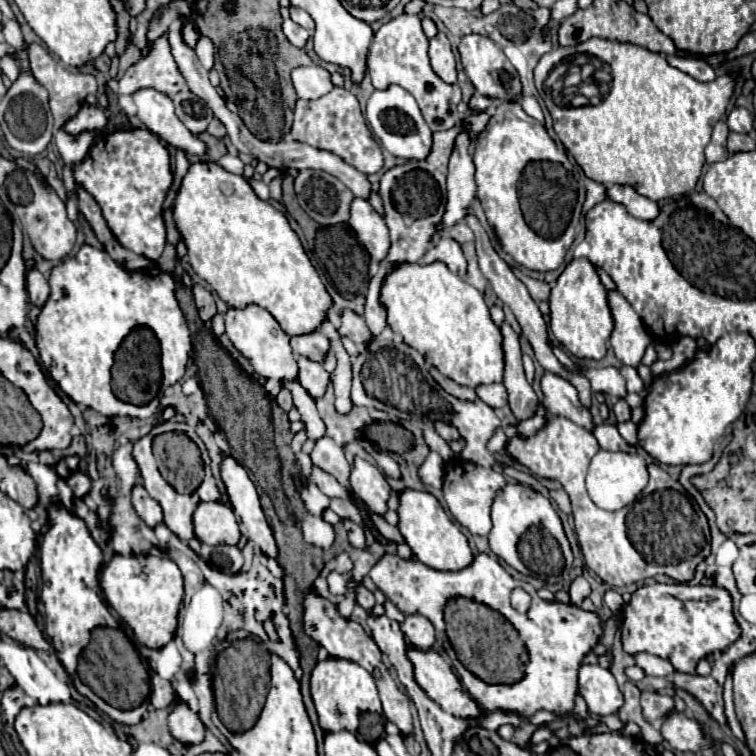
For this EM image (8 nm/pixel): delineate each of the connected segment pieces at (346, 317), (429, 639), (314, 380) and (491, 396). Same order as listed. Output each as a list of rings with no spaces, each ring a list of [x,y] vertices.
[[[344,310],[342,324],[340,324],[340,336],[348,336],[356,344],[368,344],[372,342],[372,332],[368,330],[362,316],[354,314],[352,310]]]
[[[420,614],[406,616],[406,620],[402,622],[402,632],[404,632],[406,640],[418,650],[428,650],[436,640],[432,622]]]
[[[304,356],[298,358],[298,382],[304,386],[304,390],[312,396],[312,398],[322,398],[328,384],[330,384],[330,374],[322,368],[322,364],[306,360]]]
[[[490,384],[490,386],[478,386],[476,394],[482,402],[486,402],[490,408],[502,408],[508,402],[506,388],[502,384]]]

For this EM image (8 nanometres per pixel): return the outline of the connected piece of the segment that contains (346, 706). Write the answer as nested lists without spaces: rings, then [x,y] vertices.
[[[326,658],[326,660],[318,662],[316,668],[312,670],[310,690],[312,690],[312,700],[316,704],[320,728],[324,732],[348,730],[348,732],[356,734],[364,712],[382,714],[382,704],[378,698],[374,678],[356,662],[342,660],[342,658]]]

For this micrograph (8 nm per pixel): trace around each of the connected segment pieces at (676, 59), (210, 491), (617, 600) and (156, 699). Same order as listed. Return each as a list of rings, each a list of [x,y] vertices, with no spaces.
[[[666,56],[666,60],[670,66],[690,74],[692,78],[696,78],[700,82],[712,82],[716,78],[714,68],[704,60],[694,60],[694,58],[686,58],[686,56]]]
[[[206,458],[206,478],[204,478],[204,482],[200,484],[200,488],[196,490],[196,496],[198,496],[202,502],[204,502],[204,500],[220,500],[220,490],[218,490],[218,486],[216,486],[216,480],[214,480],[214,476],[212,476],[208,462],[210,462],[210,460]]]
[[[609,590],[606,592],[604,596],[604,602],[607,604],[607,606],[611,609],[613,613],[621,611],[624,605],[622,596],[614,590]]]
[[[158,674],[152,676],[152,694],[150,694],[150,704],[154,708],[166,708],[174,702],[174,688],[168,680],[162,680]]]

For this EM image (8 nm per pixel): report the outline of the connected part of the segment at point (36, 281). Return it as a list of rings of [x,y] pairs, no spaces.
[[[30,270],[26,276],[26,288],[30,302],[32,302],[34,306],[42,308],[44,302],[48,300],[48,296],[50,296],[48,280],[46,280],[38,270]]]

